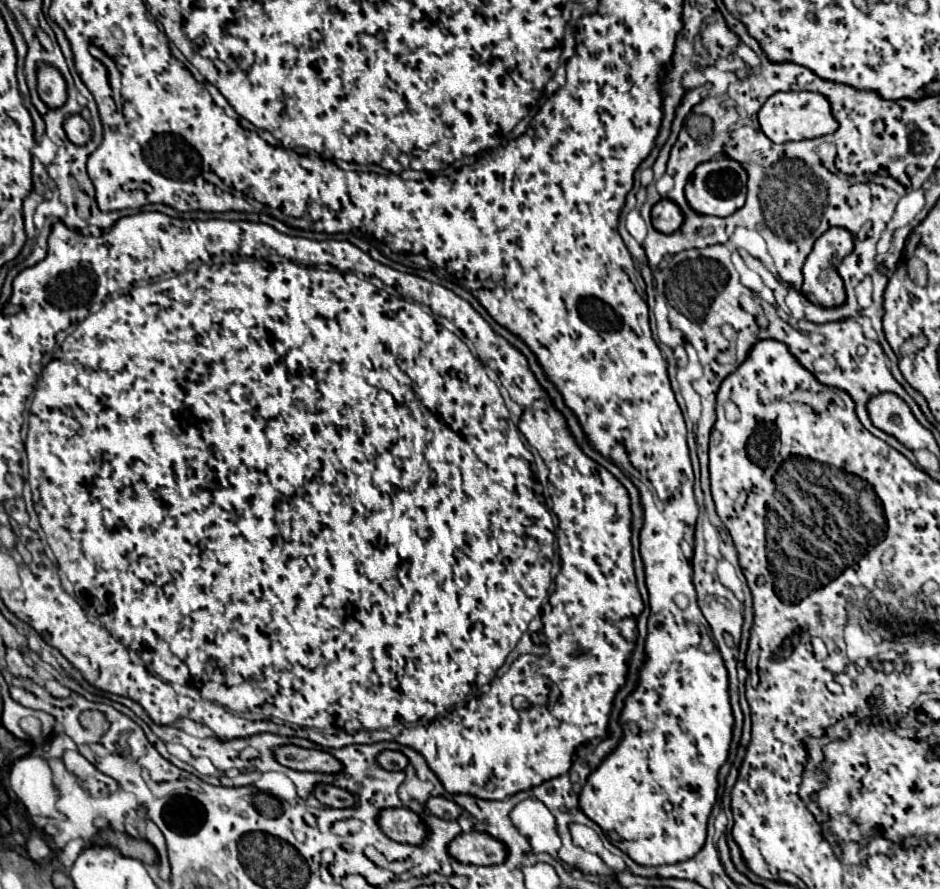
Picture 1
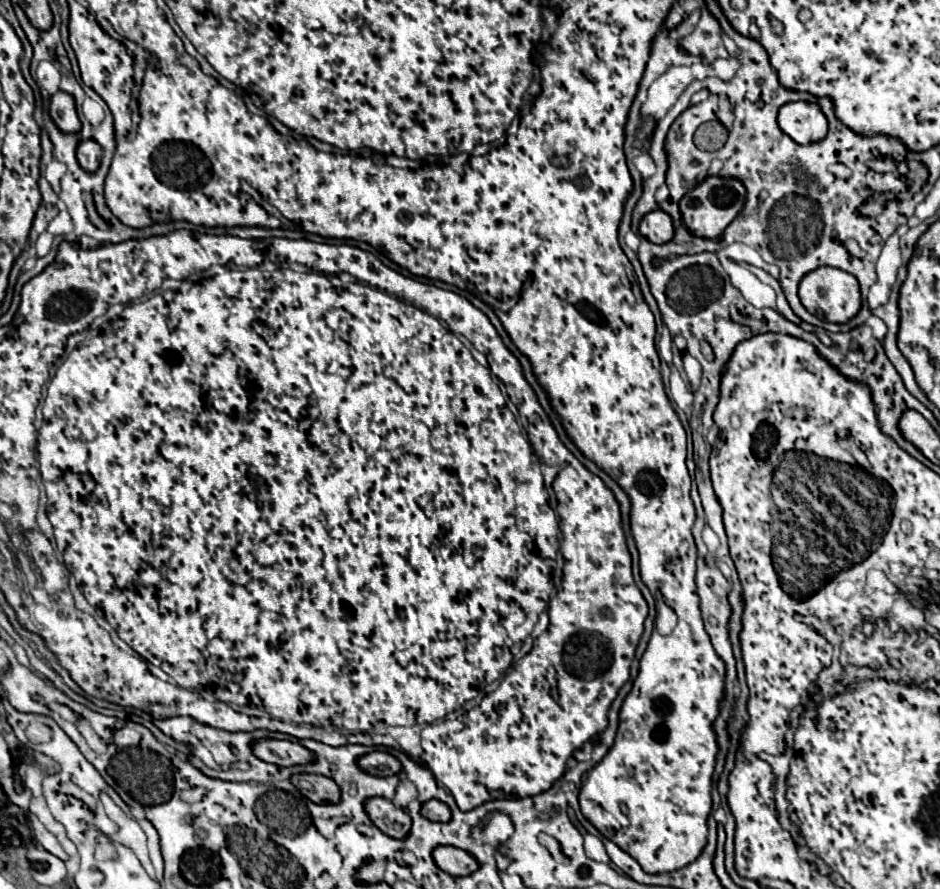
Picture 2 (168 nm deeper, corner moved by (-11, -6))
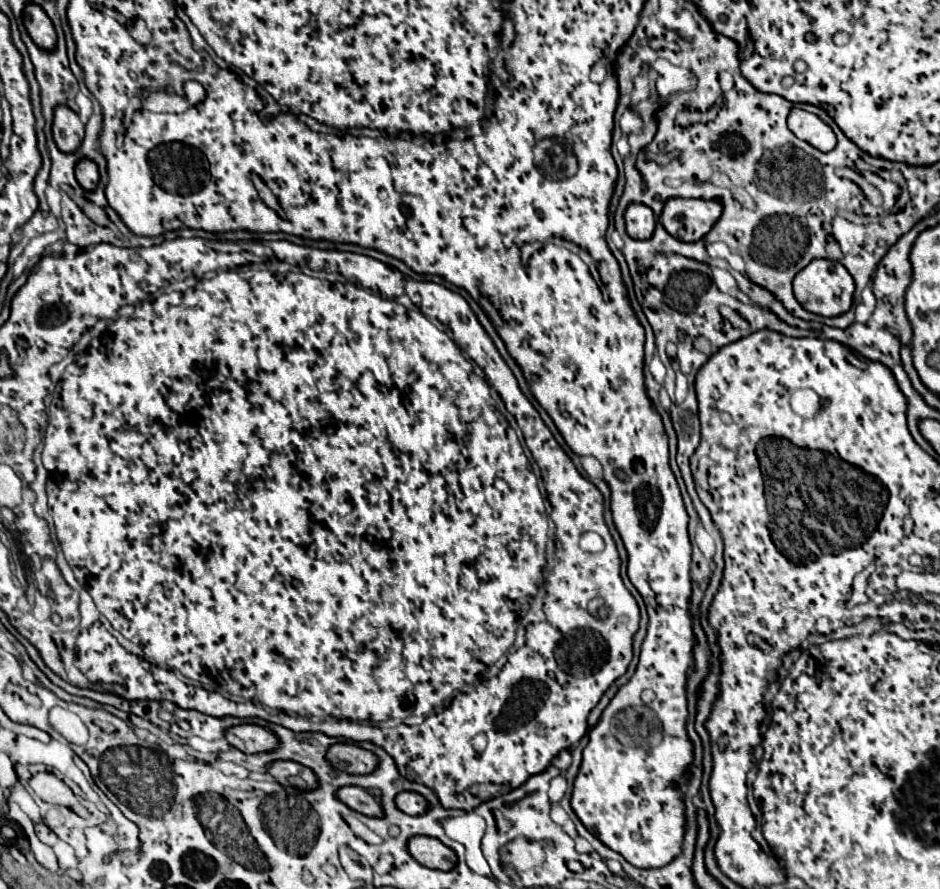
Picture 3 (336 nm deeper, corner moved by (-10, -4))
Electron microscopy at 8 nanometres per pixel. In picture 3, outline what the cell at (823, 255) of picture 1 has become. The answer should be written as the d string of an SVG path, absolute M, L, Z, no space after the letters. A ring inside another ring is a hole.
M831 259L811 261L793 279L793 293L797 295L797 301L807 311L815 315L823 315L823 317L839 317L847 313L853 305L853 291L855 291L855 283L849 271L839 261L831 261Z

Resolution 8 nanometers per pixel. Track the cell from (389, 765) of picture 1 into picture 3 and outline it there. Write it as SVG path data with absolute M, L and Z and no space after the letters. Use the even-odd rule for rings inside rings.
M337 743L327 751L327 759L335 769L347 771L351 775L369 775L377 769L379 757L373 751L367 751L359 745Z

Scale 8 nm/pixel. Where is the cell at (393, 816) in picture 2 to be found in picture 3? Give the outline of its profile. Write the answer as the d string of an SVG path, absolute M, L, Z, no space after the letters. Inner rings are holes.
M343 787L337 791L337 797L353 811L359 811L367 817L383 817L381 801L367 793L363 787Z

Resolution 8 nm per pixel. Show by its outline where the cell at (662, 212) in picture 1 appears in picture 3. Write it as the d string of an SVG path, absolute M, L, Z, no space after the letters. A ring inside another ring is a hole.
M633 203L625 211L625 225L627 225L627 233L633 239L641 239L641 241L651 239L655 225L657 225L655 213L647 205Z

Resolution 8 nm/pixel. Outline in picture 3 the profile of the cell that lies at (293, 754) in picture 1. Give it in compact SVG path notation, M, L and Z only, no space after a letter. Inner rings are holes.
M239 725L239 727L231 727L225 731L225 739L229 745L237 747L239 751L247 753L247 755L255 755L255 753L267 753L279 747L279 739L257 725Z

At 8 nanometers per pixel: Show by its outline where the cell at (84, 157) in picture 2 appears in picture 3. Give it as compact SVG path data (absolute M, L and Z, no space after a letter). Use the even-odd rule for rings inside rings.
M81 157L79 163L75 165L75 177L81 183L83 189L93 191L97 187L99 181L99 171L97 171L97 163L91 161L89 157Z

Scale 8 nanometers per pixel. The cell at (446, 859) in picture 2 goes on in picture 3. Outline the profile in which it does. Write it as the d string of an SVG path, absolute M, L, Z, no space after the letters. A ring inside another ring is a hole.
M417 835L409 839L409 853L421 865L439 871L451 871L457 865L457 855L453 849L443 845L439 839Z

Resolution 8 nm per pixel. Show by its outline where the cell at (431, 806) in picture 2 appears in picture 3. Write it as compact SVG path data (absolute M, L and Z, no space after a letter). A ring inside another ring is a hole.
M409 791L399 793L397 799L395 799L395 803L397 803L397 807L399 807L403 813L407 813L407 815L423 815L423 813L427 813L427 809L429 809L429 803L427 803L427 799L425 799L423 795L419 795L419 793L409 793Z

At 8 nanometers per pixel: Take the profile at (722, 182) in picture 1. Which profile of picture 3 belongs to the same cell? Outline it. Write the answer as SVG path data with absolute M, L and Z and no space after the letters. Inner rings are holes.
M669 199L661 221L675 239L693 243L711 231L721 213L723 205L719 199Z

